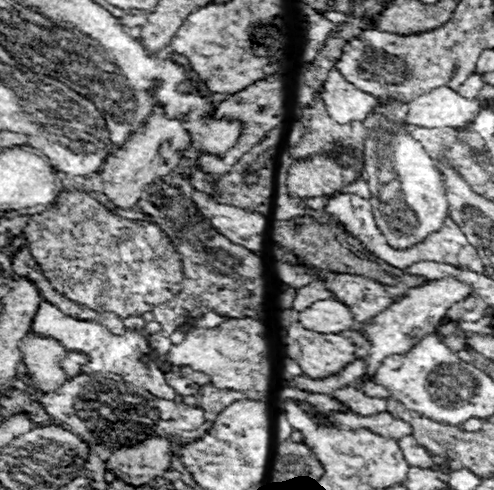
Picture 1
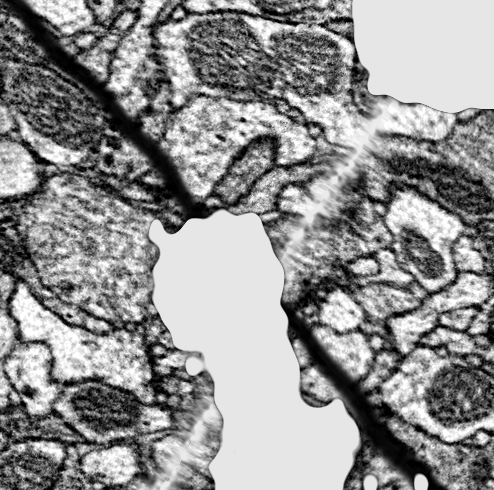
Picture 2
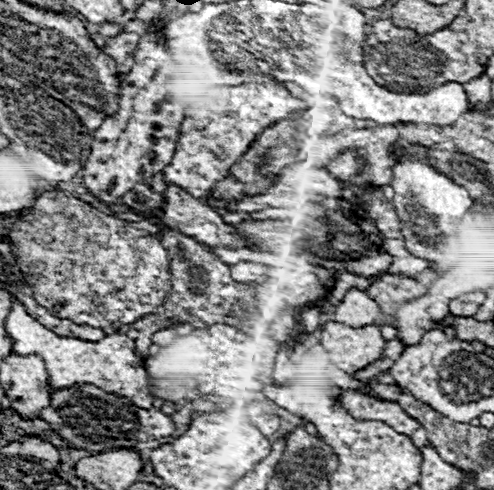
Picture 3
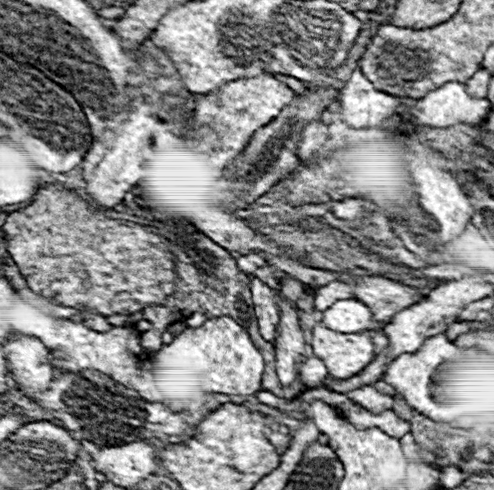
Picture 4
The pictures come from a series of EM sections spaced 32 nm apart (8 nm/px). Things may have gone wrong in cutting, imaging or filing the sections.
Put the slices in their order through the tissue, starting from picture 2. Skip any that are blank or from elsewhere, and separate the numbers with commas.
2, 3, 4, 1

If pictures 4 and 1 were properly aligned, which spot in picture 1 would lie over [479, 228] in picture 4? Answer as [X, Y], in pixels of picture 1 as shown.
[459, 225]

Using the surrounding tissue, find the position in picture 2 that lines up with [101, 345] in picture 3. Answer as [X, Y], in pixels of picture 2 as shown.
[109, 336]

